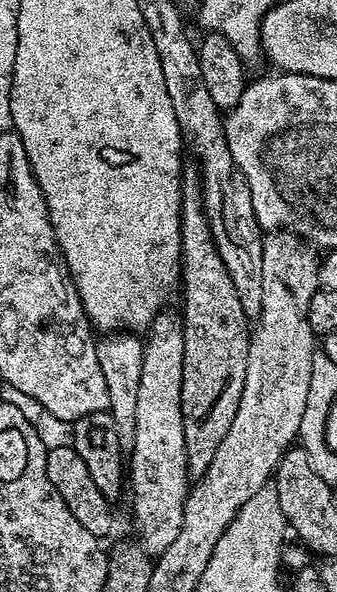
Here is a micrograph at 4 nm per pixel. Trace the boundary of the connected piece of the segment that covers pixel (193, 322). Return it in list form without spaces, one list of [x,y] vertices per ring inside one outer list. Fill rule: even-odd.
[[[185,166],[182,171],[182,205],[180,206],[180,232],[182,233],[182,249],[180,250],[180,267],[182,270],[182,295],[184,291],[184,311],[182,310],[182,322],[184,324],[184,348],[182,349],[182,425],[186,433],[186,465],[189,476],[193,480],[200,480],[210,469],[210,461],[214,461],[214,453],[218,453],[218,445],[226,437],[230,425],[234,421],[234,413],[238,413],[238,401],[242,401],[242,389],[246,385],[246,365],[248,364],[248,345],[250,342],[250,316],[242,309],[242,297],[238,297],[238,289],[234,289],[234,281],[230,279],[230,273],[226,271],[226,265],[222,257],[218,255],[218,249],[214,245],[214,237],[210,229],[210,221],[204,212],[204,189],[200,172],[195,166]]]

